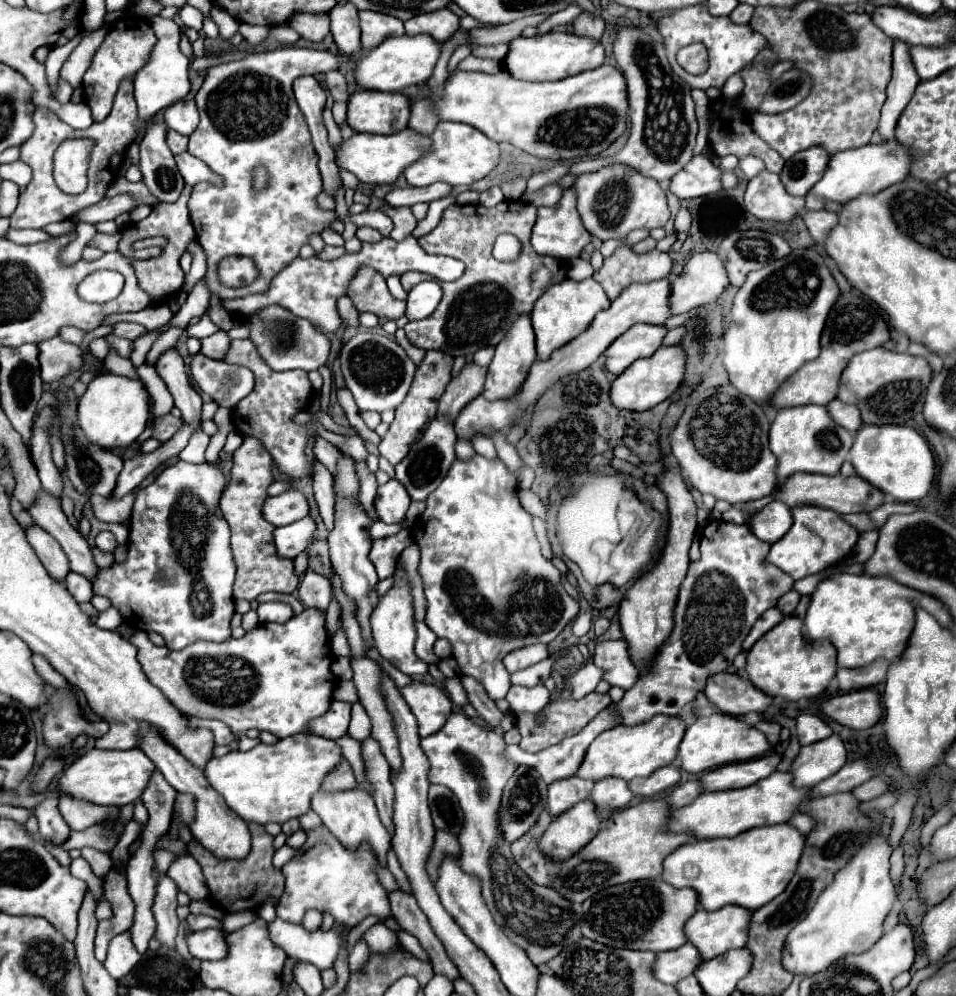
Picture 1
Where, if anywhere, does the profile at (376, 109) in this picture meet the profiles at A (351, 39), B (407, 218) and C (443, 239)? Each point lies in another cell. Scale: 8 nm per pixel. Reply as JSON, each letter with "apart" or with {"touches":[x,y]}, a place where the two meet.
{"A":"apart","B":"apart","C":"apart"}

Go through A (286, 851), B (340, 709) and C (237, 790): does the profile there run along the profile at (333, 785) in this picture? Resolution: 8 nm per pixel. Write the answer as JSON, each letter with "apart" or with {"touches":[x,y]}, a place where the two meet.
{"A":"apart","B":"apart","C":{"touches":[330,772]}}

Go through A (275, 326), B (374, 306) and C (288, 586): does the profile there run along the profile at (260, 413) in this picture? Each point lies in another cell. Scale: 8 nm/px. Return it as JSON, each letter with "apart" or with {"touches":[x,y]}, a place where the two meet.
{"A":{"touches":[269,365]},"B":"apart","C":{"touches":[262,445]}}

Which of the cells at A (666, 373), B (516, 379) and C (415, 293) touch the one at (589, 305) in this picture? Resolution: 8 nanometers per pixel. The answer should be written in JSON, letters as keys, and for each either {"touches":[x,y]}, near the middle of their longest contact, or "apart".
{"A":"apart","B":{"touches":[534,334]},"C":"apart"}

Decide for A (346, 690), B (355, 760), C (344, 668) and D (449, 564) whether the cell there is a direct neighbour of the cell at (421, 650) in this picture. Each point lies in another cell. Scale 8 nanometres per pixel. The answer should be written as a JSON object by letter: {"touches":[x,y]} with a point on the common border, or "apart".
{"A":"apart","B":"apart","C":"apart","D":{"touches":[430,629]}}

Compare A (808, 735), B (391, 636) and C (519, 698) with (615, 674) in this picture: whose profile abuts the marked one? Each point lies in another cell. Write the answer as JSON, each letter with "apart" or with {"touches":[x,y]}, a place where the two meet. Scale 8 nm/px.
{"A":"apart","B":"apart","C":"apart"}

